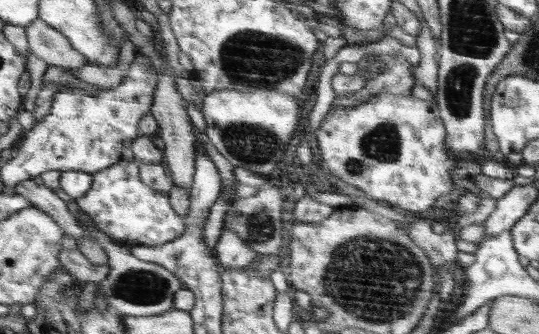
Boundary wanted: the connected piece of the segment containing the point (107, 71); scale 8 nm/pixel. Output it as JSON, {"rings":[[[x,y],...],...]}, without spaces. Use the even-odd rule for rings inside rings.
{"rings":[[[127,45],[123,48],[121,61],[115,67],[103,67],[100,65],[86,65],[80,70],[67,70],[76,78],[87,83],[97,84],[104,89],[115,89],[122,86],[132,66],[135,48]]]}

